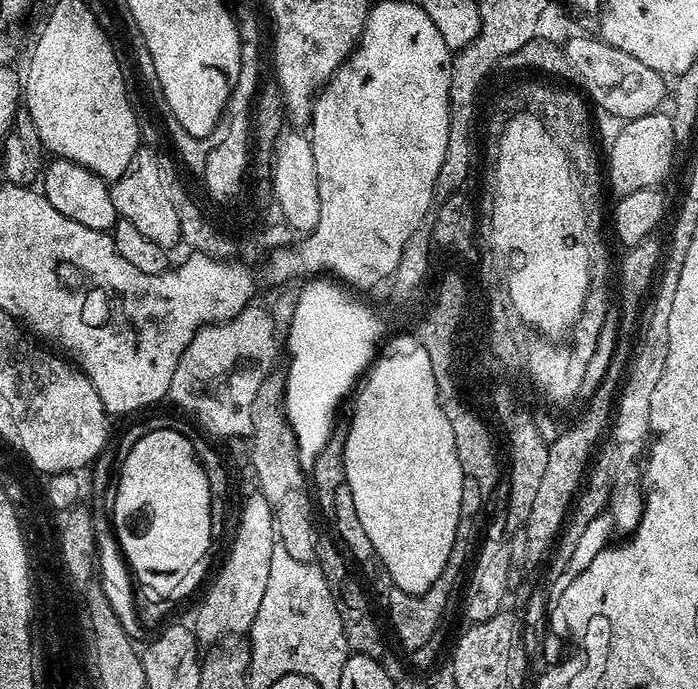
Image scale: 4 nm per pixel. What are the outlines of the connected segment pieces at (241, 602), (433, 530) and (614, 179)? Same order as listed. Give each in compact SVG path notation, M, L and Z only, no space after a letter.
M253 494L240 512L240 525L232 540L232 549L204 596L204 605L196 612L194 631L201 645L216 646L229 638L240 638L252 627L269 581L270 558L278 543L274 508L265 496Z
M421 346L414 348L413 352L396 352L393 356L381 355L372 364L362 387L355 393L356 409L352 412L352 425L347 425L344 438L344 482L350 486L350 494L354 494L354 510L358 510L358 518L362 521L362 530L366 530L367 537L373 542L383 571L385 573L388 571L388 576L392 579L391 587L408 594L422 595L424 591L430 590L438 576L442 574L442 570L446 569L447 558L450 557L450 550L454 546L466 477L458 462L458 454L454 446L454 430L450 430L450 422L443 410L440 409L440 395L433 379L434 370L428 357L428 351Z
M667 111L651 112L642 118L634 118L623 125L624 129L612 140L612 149L606 160L606 180L616 191L617 197L634 194L634 190L655 188L663 185L672 168L672 155L678 143L671 126L671 115Z

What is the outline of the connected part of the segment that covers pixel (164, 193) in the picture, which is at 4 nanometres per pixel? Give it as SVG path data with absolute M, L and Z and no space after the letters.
M142 146L134 154L126 174L111 181L110 187L117 217L121 220L134 220L138 230L142 230L146 238L158 242L158 246L172 250L175 249L175 244L181 243L178 212L175 210L169 185L164 185L164 172L156 161L156 155L157 149Z

